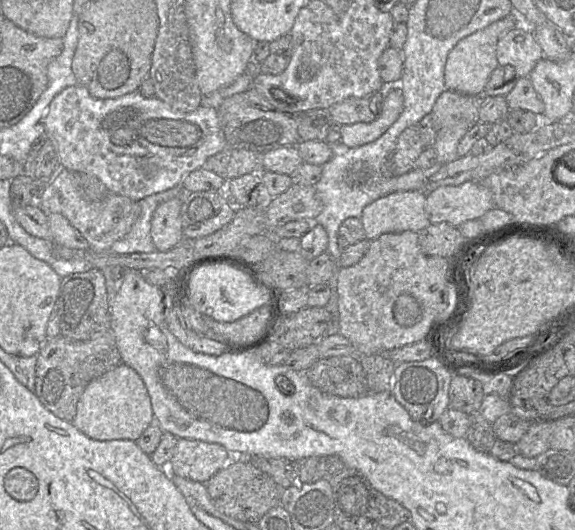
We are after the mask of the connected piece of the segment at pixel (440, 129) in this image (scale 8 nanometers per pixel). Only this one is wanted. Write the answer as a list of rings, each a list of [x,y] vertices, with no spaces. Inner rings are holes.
[[[448,89],[438,97],[431,113],[436,118],[437,136],[433,148],[437,153],[437,162],[447,164],[459,158],[457,147],[460,140],[479,122],[479,105],[473,97]]]

